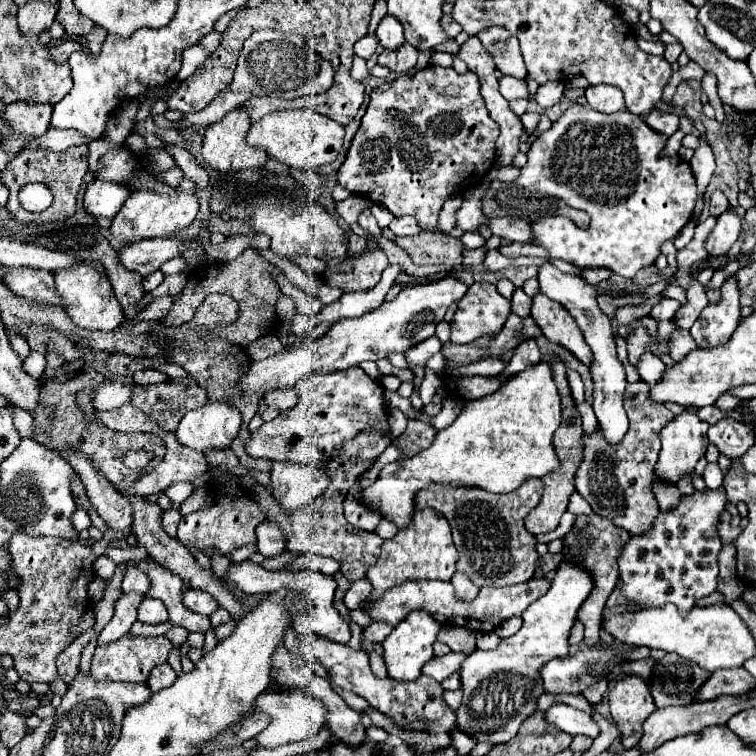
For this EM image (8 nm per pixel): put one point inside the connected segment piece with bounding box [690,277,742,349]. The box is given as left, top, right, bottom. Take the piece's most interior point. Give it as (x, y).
(717, 322)

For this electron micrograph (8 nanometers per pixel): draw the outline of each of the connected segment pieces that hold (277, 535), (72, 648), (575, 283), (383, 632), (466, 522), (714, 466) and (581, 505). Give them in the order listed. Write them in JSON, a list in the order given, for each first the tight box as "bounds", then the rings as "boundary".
[{"bounds":[256,521,286,557],"boundary":[[[262,521],[260,525],[256,525],[256,545],[262,555],[276,557],[286,549],[286,539],[276,523]]]},{"bounds":[56,631,94,685],"boundary":[[[86,631],[84,635],[76,637],[76,641],[72,645],[68,645],[68,649],[57,657],[56,668],[58,674],[64,680],[67,685],[70,685],[74,677],[76,676],[79,664],[80,664],[80,653],[84,649],[84,645],[94,637],[94,631]]]},{"bounds":[538,263,628,445],"boundary":[[[544,263],[538,271],[538,283],[540,283],[540,291],[550,297],[552,301],[558,301],[559,304],[568,309],[568,313],[576,319],[576,323],[580,325],[580,329],[584,331],[586,343],[590,345],[592,353],[594,353],[594,363],[592,363],[592,381],[594,381],[594,413],[598,417],[598,429],[602,431],[602,437],[616,445],[622,441],[624,433],[628,431],[628,417],[626,411],[622,407],[622,399],[624,399],[624,387],[626,387],[626,373],[622,363],[616,357],[616,345],[612,339],[612,327],[610,327],[610,319],[600,313],[596,297],[598,297],[598,289],[588,285],[582,277],[578,275],[570,275],[570,273],[562,273],[560,269],[556,269],[552,263]]]},{"bounds":[362,623,394,643],"boundary":[[[374,623],[374,625],[370,625],[364,633],[362,633],[362,637],[366,639],[366,641],[374,641],[374,643],[380,643],[390,631],[392,631],[394,627],[390,627],[390,625],[384,625],[384,623]]]},{"bounds":[416,479,542,587],"boundary":[[[528,479],[518,491],[510,495],[494,495],[484,489],[448,489],[446,485],[428,485],[418,493],[416,509],[432,507],[448,519],[454,545],[460,553],[456,571],[466,573],[478,587],[504,587],[512,583],[524,583],[532,579],[536,571],[538,541],[526,531],[524,519],[540,503],[542,487],[542,481]]]},{"bounds":[704,463,724,489],"boundary":[[[708,463],[706,471],[704,471],[704,483],[708,489],[718,489],[722,485],[722,479],[724,479],[724,473],[720,471],[718,463]]]},{"bounds":[568,493,594,515],"boundary":[[[574,493],[574,497],[570,499],[570,505],[568,505],[568,511],[574,513],[574,515],[592,515],[594,511],[590,509],[590,505],[582,499],[580,493]]]}]

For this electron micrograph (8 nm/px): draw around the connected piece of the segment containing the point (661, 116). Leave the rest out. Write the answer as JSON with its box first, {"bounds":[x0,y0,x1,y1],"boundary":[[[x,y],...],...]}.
{"bounds":[644,109,680,135],"boundary":[[[652,109],[652,113],[648,113],[644,117],[644,121],[656,129],[658,133],[664,133],[664,135],[672,135],[676,129],[678,129],[678,123],[680,123],[680,117],[672,111],[658,111],[658,109]]]}

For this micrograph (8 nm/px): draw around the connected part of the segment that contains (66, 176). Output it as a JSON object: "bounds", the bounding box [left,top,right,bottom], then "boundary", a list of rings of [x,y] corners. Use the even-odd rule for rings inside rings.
{"bounds":[2,145,88,225],"boundary":[[[80,145],[80,147],[70,147],[62,153],[52,153],[52,151],[44,151],[44,149],[22,149],[2,171],[2,183],[10,189],[10,199],[6,203],[8,211],[16,217],[16,221],[28,225],[28,223],[46,223],[52,219],[68,219],[76,213],[76,195],[80,191],[82,185],[82,177],[88,171],[88,147]],[[26,183],[44,183],[52,189],[54,195],[54,203],[42,211],[42,213],[30,213],[26,209],[22,209],[20,201],[18,201],[18,191],[20,187],[24,187]]]}

